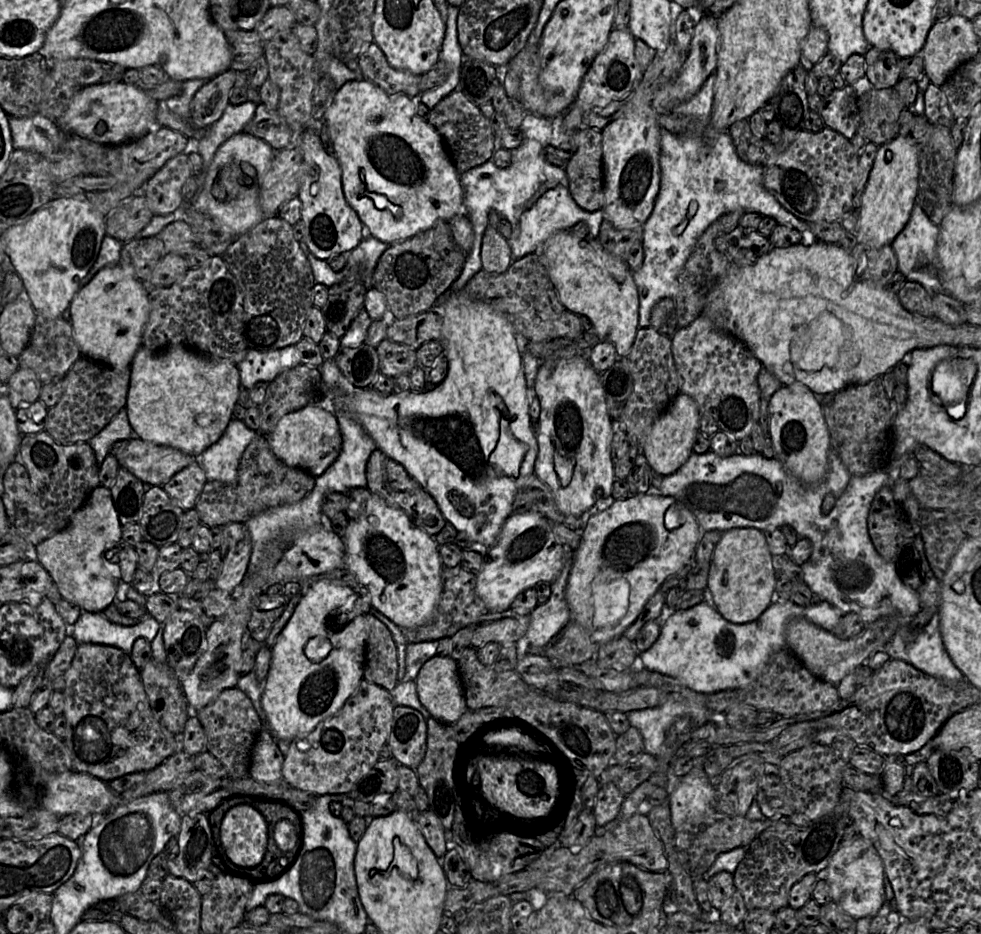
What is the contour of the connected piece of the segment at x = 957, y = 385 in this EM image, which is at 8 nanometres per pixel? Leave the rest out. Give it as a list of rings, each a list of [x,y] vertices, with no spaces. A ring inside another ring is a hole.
[[[962,358],[945,359],[937,364],[932,376],[932,392],[945,406],[963,401],[963,383],[960,368],[953,362]]]

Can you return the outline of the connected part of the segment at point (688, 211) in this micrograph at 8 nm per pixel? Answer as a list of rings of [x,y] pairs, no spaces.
[[[714,72],[694,96],[672,106],[672,113],[692,116],[702,123],[702,134],[676,135],[661,128],[660,188],[643,228],[643,265],[632,273],[639,294],[640,328],[650,327],[652,309],[660,300],[675,300],[679,275],[694,246],[708,226],[722,215],[736,210],[757,212],[797,229],[804,237],[810,234],[809,223],[813,222],[798,219],[764,187],[764,167],[743,162],[729,133],[718,133],[710,127],[716,79]]]

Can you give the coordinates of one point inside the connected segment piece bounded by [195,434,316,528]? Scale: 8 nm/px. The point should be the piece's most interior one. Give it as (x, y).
(263, 482)

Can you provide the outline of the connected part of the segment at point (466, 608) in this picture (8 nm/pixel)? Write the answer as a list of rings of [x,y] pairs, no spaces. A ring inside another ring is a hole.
[[[462,565],[453,568],[443,566],[442,592],[432,618],[424,625],[403,630],[408,643],[434,641],[445,637],[452,637],[460,629],[475,623],[488,612],[483,600],[477,593],[477,574],[469,572]]]

